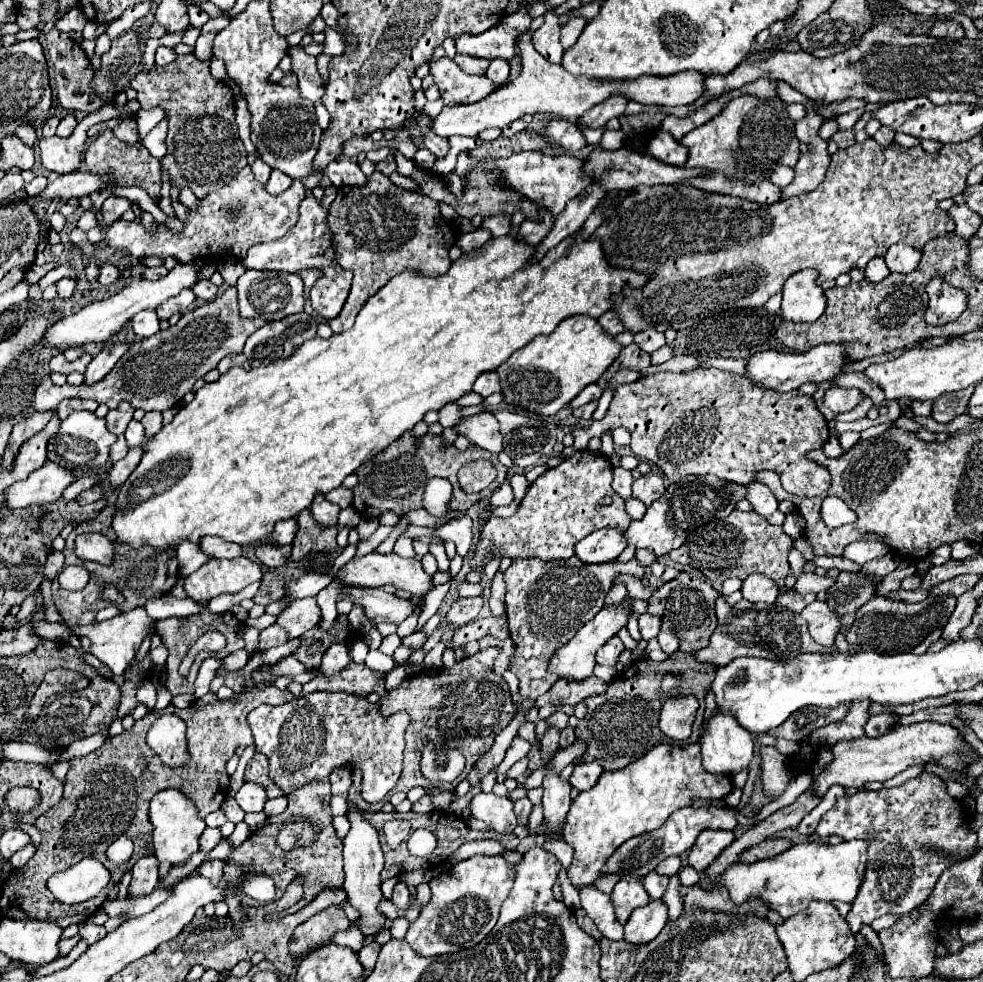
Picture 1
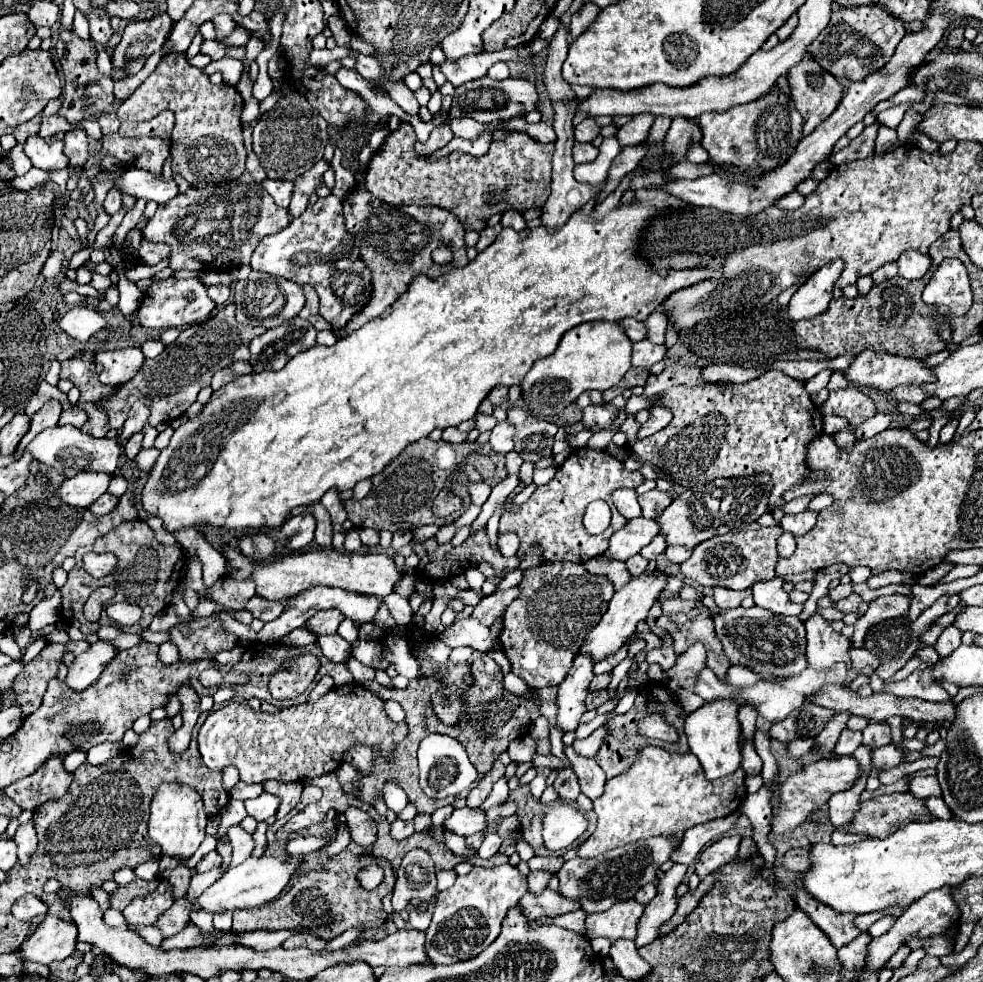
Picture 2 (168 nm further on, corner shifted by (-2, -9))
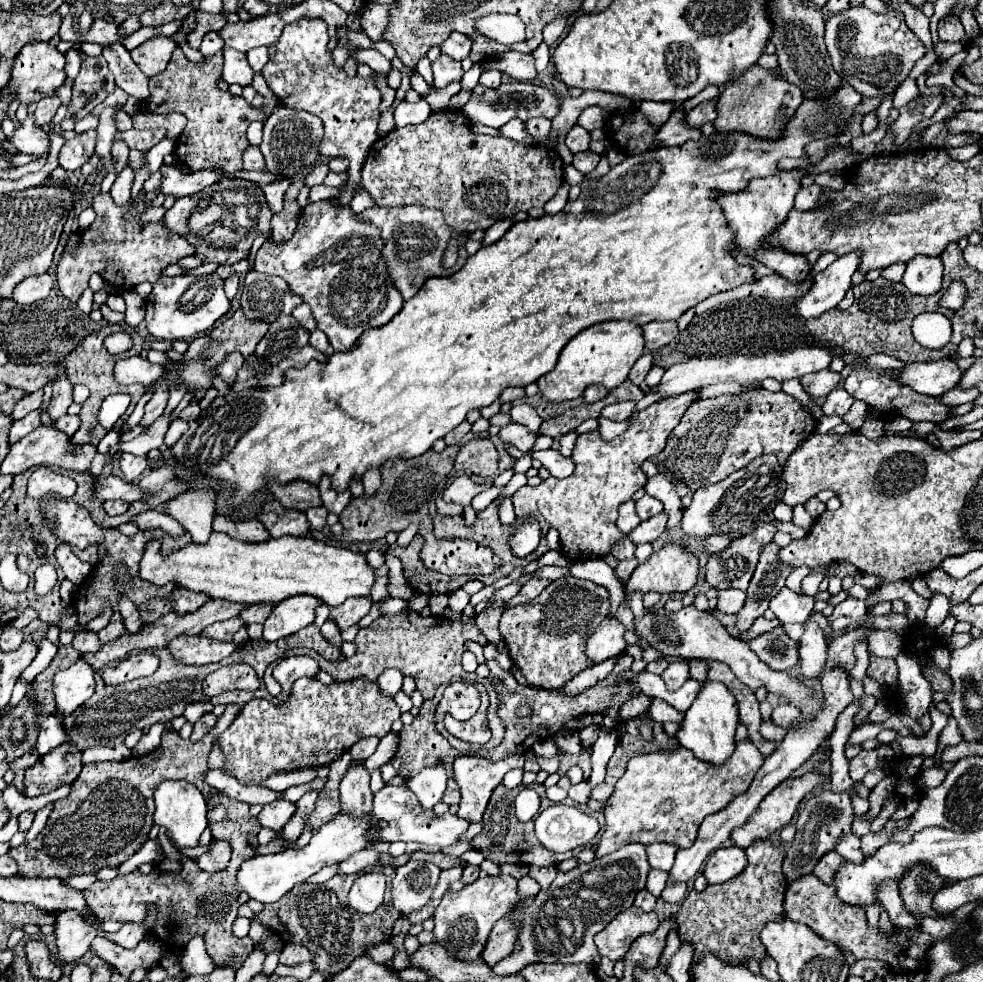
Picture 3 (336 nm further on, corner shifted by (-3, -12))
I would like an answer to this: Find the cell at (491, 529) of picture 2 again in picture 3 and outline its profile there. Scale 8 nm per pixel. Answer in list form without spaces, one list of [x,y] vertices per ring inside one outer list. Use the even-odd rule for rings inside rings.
[[[514,474],[514,476],[512,476],[512,480],[508,482],[508,486],[504,488],[504,492],[502,492],[502,496],[500,496],[498,500],[502,502],[506,496],[512,496],[512,494],[514,494],[520,486],[524,486],[524,484],[526,484],[526,476],[524,476],[524,474]]]

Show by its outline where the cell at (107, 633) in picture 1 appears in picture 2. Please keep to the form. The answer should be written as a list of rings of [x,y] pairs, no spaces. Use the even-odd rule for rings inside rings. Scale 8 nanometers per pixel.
[[[97,639],[85,653],[75,657],[73,665],[69,667],[69,675],[65,683],[75,691],[87,689],[93,681],[99,679],[101,671],[107,667],[111,659],[117,657],[117,653],[119,651],[111,641]]]

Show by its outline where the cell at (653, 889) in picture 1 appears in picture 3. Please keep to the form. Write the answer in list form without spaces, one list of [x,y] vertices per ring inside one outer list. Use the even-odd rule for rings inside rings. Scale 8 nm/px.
[[[646,888],[640,890],[640,894],[636,894],[636,900],[634,900],[636,908],[642,908],[644,912],[652,912],[654,904],[656,904],[656,896],[652,896]]]

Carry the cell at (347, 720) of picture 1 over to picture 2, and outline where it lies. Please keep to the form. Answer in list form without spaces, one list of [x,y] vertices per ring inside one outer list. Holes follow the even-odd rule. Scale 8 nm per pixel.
[[[351,683],[351,685],[333,687],[315,703],[303,703],[297,707],[283,709],[279,715],[257,713],[245,703],[227,703],[225,707],[219,707],[217,711],[209,713],[209,717],[199,729],[197,741],[199,741],[199,753],[203,757],[203,763],[209,769],[223,771],[227,765],[235,765],[245,783],[263,783],[267,779],[275,779],[281,783],[295,783],[295,781],[305,783],[315,777],[333,773],[337,765],[341,765],[343,753],[347,753],[357,743],[369,745],[371,749],[377,749],[377,745],[381,745],[379,753],[385,757],[389,765],[393,765],[395,745],[399,745],[403,737],[407,737],[407,723],[405,721],[393,723],[385,715],[383,701],[377,695],[373,695],[361,683]]]

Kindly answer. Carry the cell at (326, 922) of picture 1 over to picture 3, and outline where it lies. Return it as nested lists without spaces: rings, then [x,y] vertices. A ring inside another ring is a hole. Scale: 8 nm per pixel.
[[[286,944],[286,946],[282,948],[280,964],[296,966],[296,964],[302,964],[302,962],[310,962],[310,958],[312,958],[312,954],[308,952],[308,948],[298,946],[298,944]]]

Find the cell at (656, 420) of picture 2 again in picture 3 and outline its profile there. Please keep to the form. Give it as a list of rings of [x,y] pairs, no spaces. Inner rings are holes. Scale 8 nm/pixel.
[[[694,390],[676,398],[656,402],[642,412],[634,412],[628,430],[616,436],[614,440],[602,440],[598,430],[580,434],[572,452],[572,460],[576,464],[574,474],[564,480],[550,476],[534,488],[522,486],[512,496],[516,516],[542,516],[552,528],[560,532],[562,552],[572,562],[602,558],[610,552],[616,540],[624,538],[624,534],[620,534],[616,526],[618,506],[624,500],[630,500],[630,496],[646,484],[648,478],[640,468],[642,462],[658,456],[664,450],[670,432],[676,428],[676,424],[696,398],[698,392]]]

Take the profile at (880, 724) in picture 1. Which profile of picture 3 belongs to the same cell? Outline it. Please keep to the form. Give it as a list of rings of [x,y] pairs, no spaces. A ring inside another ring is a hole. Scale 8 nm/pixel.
[[[850,832],[848,836],[842,836],[838,839],[836,850],[846,858],[852,860],[854,864],[860,864],[860,860],[864,860],[864,854],[860,850],[860,840]]]

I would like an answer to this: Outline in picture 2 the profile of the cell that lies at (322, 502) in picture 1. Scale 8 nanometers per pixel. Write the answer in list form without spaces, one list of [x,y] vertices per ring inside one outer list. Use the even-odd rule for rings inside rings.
[[[335,489],[327,491],[327,493],[321,497],[321,505],[329,511],[329,515],[331,515],[331,523],[343,523],[343,521],[347,519],[347,515],[345,515],[345,507],[343,507],[343,503],[339,501],[339,493],[337,493]]]

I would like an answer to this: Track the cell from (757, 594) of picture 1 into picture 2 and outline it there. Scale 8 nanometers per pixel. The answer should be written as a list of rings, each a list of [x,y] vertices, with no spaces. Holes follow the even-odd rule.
[[[775,577],[771,581],[761,581],[753,585],[753,601],[757,607],[769,609],[777,615],[799,615],[801,605],[795,605],[789,601],[789,595],[781,589],[783,579]]]

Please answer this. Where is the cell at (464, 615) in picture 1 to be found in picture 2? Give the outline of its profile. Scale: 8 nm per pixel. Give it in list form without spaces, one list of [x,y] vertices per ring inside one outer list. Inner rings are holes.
[[[507,589],[507,591],[499,591],[499,593],[493,593],[493,595],[487,595],[479,601],[479,605],[475,607],[473,611],[473,617],[477,621],[481,621],[483,625],[491,625],[493,621],[499,619],[501,611],[519,595],[519,589]]]

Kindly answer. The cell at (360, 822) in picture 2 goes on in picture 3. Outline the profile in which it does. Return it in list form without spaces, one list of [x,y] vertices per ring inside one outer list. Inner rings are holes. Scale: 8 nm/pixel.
[[[362,758],[354,760],[352,768],[342,778],[340,806],[350,816],[366,816],[370,812],[370,808],[372,808],[370,772],[366,770]]]

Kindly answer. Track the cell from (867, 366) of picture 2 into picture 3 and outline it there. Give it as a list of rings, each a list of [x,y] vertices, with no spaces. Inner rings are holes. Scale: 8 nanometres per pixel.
[[[950,358],[938,360],[938,362],[912,362],[908,364],[902,374],[900,374],[900,382],[914,388],[918,394],[926,394],[926,396],[942,396],[948,390],[956,388],[956,384],[960,384],[960,376],[964,374],[964,370],[958,368],[958,364]]]

